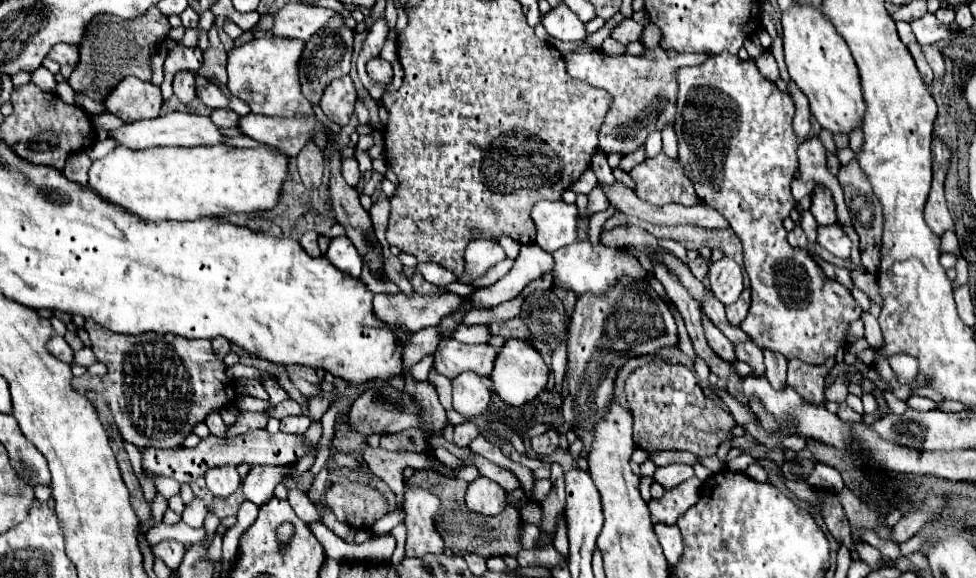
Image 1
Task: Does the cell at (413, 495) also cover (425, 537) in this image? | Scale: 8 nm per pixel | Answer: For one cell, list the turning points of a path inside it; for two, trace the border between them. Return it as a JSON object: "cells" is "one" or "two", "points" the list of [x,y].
{"cells":"one","points":[[417,516],[425,531]]}

